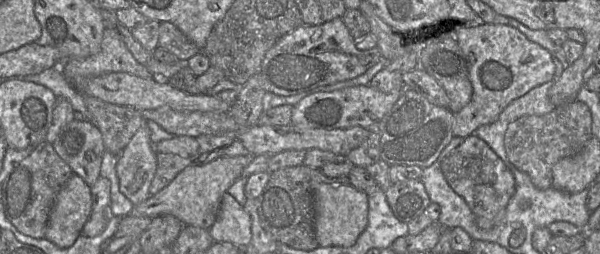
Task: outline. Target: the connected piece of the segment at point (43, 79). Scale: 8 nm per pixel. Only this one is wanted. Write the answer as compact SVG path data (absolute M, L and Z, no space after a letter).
M52 67L21 79L42 85L51 90L57 98L68 100L74 111L84 114L87 120L87 107L83 95L68 83L60 67Z

